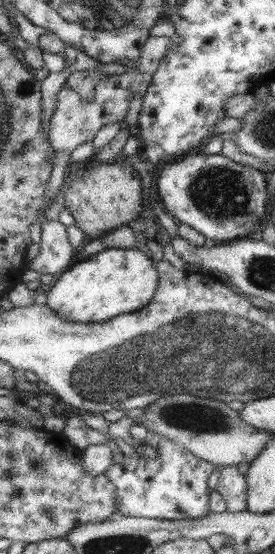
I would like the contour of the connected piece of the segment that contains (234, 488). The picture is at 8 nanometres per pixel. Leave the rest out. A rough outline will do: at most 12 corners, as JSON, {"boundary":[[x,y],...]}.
{"boundary":[[219,466],[216,490],[234,514],[248,510],[247,476]]}

